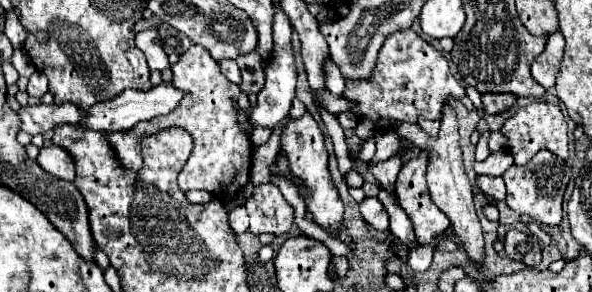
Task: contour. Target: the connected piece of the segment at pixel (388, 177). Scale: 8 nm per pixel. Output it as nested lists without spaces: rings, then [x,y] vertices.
[[[413,146],[405,156],[393,156],[393,158],[389,158],[389,160],[385,160],[385,162],[377,162],[377,164],[367,162],[367,170],[373,174],[373,178],[375,178],[387,192],[395,194],[393,184],[395,184],[395,178],[397,178],[397,174],[399,174],[401,166],[403,166],[407,160],[415,158],[419,152],[423,152],[423,148]]]

